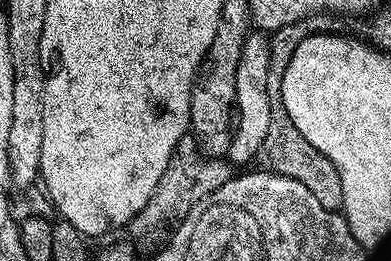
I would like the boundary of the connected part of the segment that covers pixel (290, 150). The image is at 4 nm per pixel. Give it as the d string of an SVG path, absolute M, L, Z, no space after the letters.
M304 18L269 32L271 77L266 83L266 92L271 99L270 113L274 118L271 118L268 125L264 156L266 155L267 161L270 162L267 163L269 170L276 172L277 175L292 177L292 181L300 181L300 185L304 185L304 189L308 189L308 193L312 193L312 197L316 197L316 201L320 201L320 205L324 205L324 209L338 211L342 205L342 186L340 185L340 173L336 173L336 165L332 165L332 161L328 161L328 157L324 153L320 153L320 149L316 149L316 145L308 145L308 141L304 141L304 133L300 133L300 129L296 129L296 125L292 125L290 119L282 117L285 116L286 110L281 100L281 75L284 73L286 63L292 61L292 53L296 53L296 45L300 45L300 41L304 41L304 37L312 34L310 22L309 18Z

